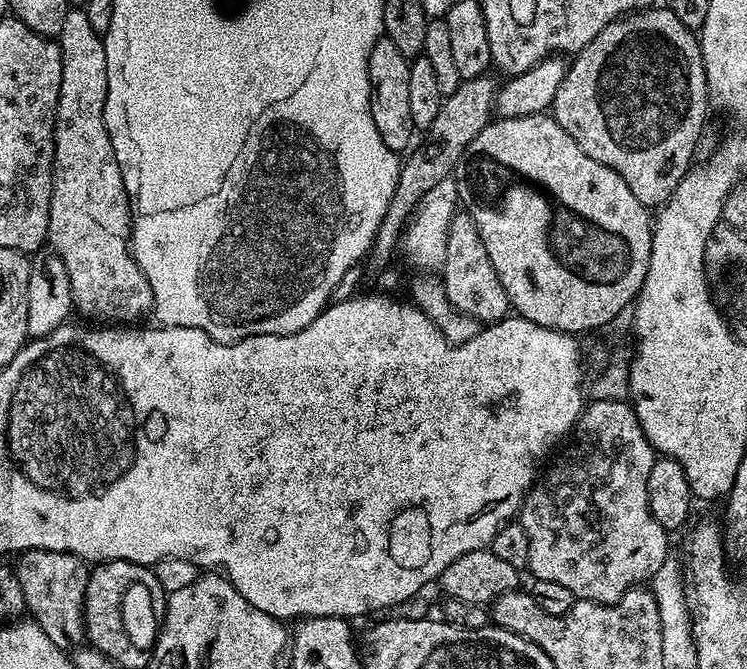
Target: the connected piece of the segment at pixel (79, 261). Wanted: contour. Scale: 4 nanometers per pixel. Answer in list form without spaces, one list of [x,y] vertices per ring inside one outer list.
[[[73,7],[62,22],[58,37],[62,54],[62,90],[56,107],[56,137],[54,138],[54,166],[52,167],[52,197],[48,239],[51,251],[62,258],[66,274],[70,276],[72,302],[77,313],[89,316],[92,322],[136,322],[139,316],[153,311],[150,282],[132,257],[132,211],[128,191],[124,189],[122,174],[114,158],[114,146],[104,121],[106,106],[106,50],[101,33],[90,26],[83,7]]]

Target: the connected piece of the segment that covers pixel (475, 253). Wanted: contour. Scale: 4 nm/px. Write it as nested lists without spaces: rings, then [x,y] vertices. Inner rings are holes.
[[[463,210],[457,211],[450,222],[442,275],[446,298],[457,312],[477,322],[495,322],[509,315],[508,295],[502,290],[502,282],[498,282],[498,274],[494,274],[494,266],[490,266],[490,254],[482,246],[482,234],[478,234],[474,218]]]

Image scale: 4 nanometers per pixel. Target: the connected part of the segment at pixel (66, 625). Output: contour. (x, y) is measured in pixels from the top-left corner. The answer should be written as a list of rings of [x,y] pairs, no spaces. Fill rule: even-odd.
[[[30,550],[19,553],[14,567],[22,582],[22,598],[27,615],[40,627],[42,634],[56,648],[71,650],[85,643],[84,598],[88,585],[89,565],[69,552]]]

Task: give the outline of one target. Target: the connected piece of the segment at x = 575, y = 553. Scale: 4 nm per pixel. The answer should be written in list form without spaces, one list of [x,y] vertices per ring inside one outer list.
[[[592,400],[581,412],[576,422],[574,435],[571,437],[572,448],[568,449],[564,456],[564,464],[554,465],[545,475],[539,477],[529,489],[528,495],[524,497],[523,506],[518,513],[518,522],[523,525],[528,538],[528,565],[531,575],[539,580],[550,580],[566,586],[579,600],[593,600],[599,604],[616,604],[627,591],[651,581],[656,571],[669,559],[668,536],[669,533],[650,514],[650,506],[646,494],[646,482],[650,478],[650,466],[658,458],[658,453],[652,444],[644,436],[642,426],[636,417],[628,400]]]

